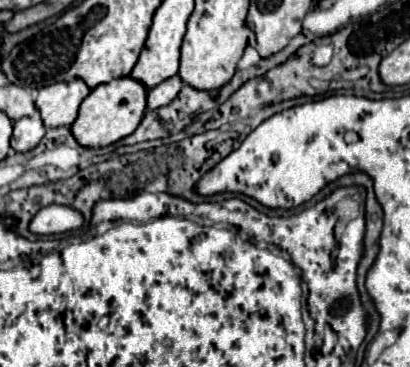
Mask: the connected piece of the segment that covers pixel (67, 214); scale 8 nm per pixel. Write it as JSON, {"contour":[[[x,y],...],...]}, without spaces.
{"contour":[[[50,204],[40,208],[30,224],[28,230],[32,234],[40,234],[40,236],[48,236],[48,234],[62,234],[68,230],[76,230],[84,224],[84,216],[70,208],[70,206],[62,206],[62,204]]]}

